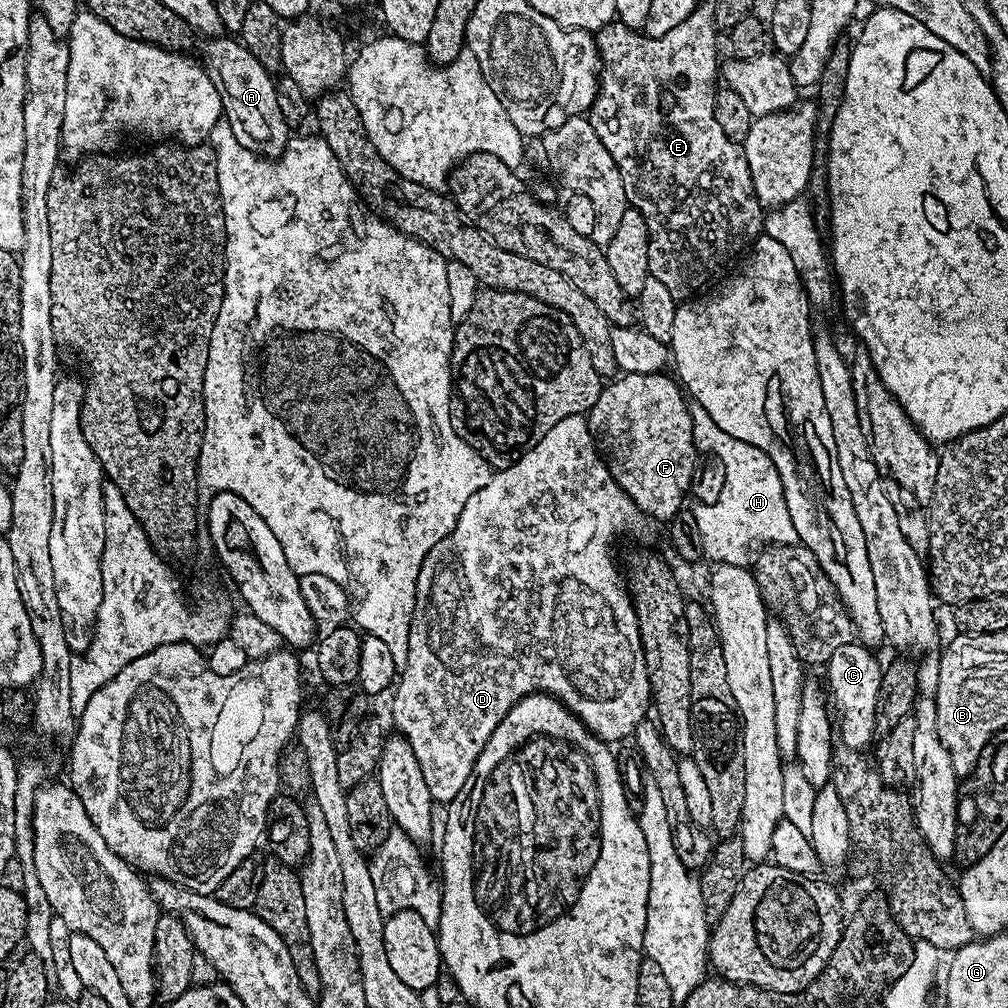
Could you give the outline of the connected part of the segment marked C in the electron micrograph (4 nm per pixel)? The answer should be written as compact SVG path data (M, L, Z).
M853 642L846 646L838 646L832 657L828 659L826 671L826 688L830 693L831 703L840 711L838 718L838 740L848 748L864 748L876 736L875 706L878 703L882 664L875 660L873 649Z

